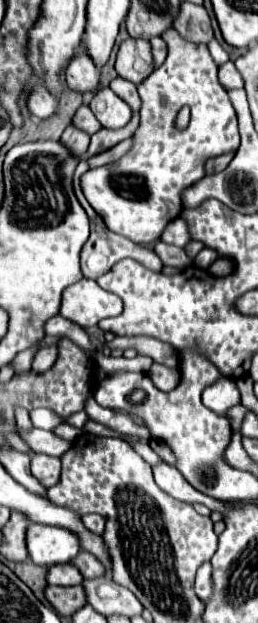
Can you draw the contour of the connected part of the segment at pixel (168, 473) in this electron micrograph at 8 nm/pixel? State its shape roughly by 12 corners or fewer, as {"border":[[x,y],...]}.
{"border":[[152,466],[156,484],[182,502],[230,508],[230,502],[208,498],[192,488],[176,466]]}

